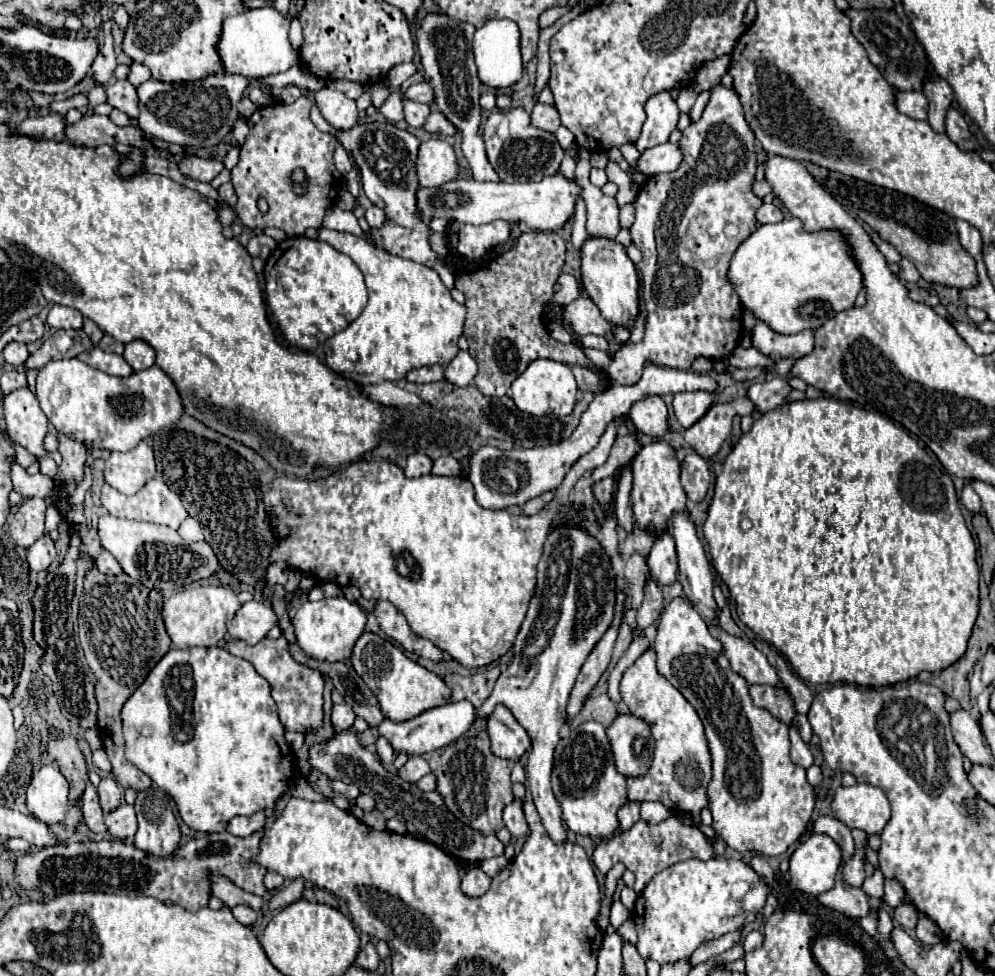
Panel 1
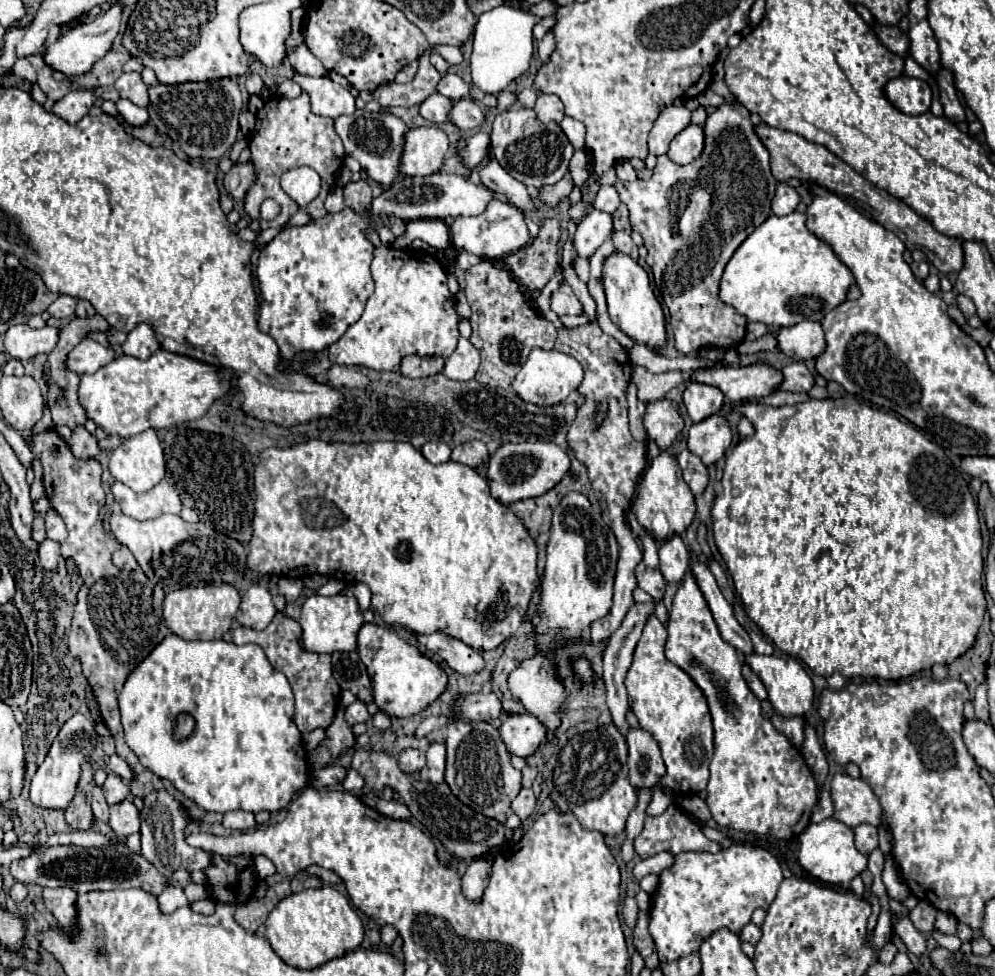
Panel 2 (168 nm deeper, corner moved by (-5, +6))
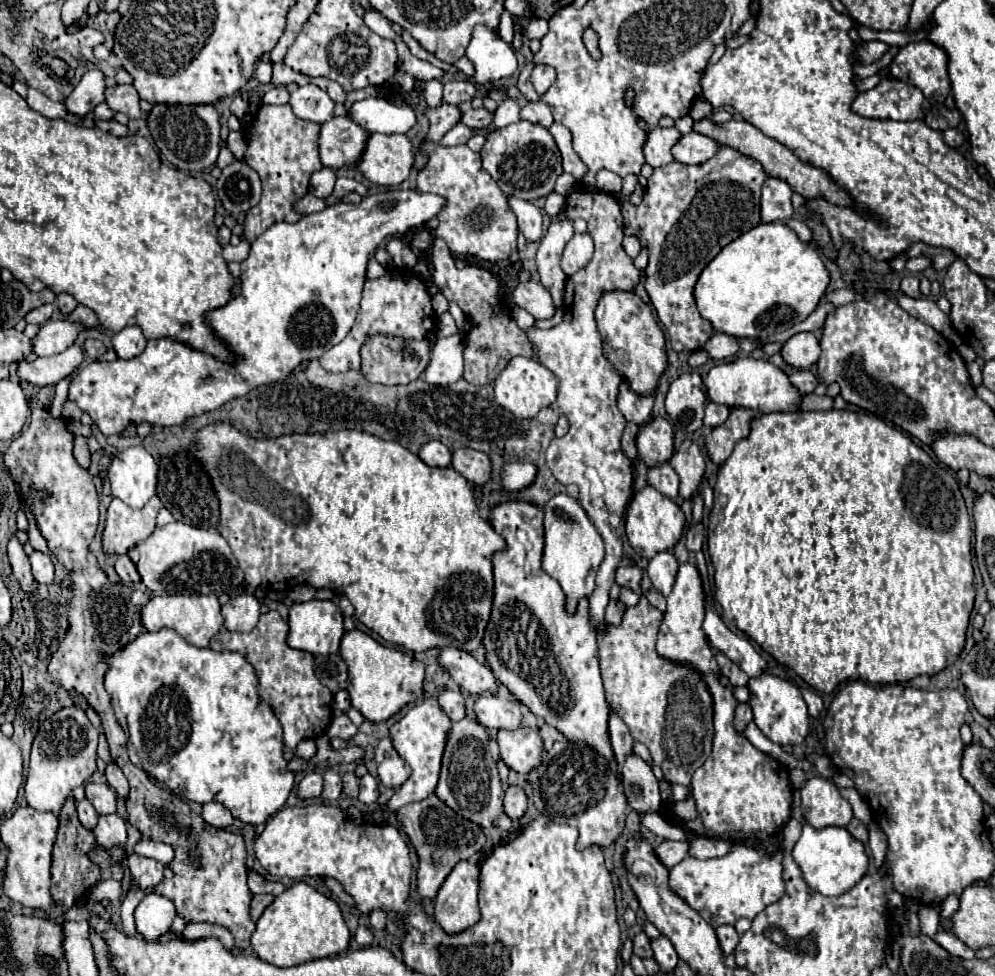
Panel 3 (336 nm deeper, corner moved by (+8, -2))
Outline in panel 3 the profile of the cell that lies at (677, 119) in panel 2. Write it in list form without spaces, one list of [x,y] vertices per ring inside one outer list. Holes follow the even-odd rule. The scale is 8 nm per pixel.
[[[656,128],[654,132],[648,132],[648,142],[644,146],[646,164],[658,168],[658,166],[666,166],[668,162],[674,162],[672,146],[680,138],[682,134],[676,128]]]

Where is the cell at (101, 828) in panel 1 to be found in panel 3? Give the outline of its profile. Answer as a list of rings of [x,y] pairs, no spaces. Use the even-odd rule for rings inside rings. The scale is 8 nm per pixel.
[[[84,798],[82,802],[78,802],[76,812],[78,812],[78,818],[80,818],[82,826],[84,826],[84,828],[88,828],[88,830],[94,830],[96,822],[98,822],[98,814],[96,814],[94,806],[92,806],[86,798]]]

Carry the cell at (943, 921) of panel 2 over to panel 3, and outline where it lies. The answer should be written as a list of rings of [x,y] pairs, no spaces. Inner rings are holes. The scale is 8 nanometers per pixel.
[[[938,930],[936,932],[936,936],[934,936],[934,940],[942,946],[942,948],[946,948],[952,956],[960,956],[960,958],[974,958],[974,950],[972,948],[968,948],[968,946],[964,946],[952,932],[946,932],[946,930]]]

